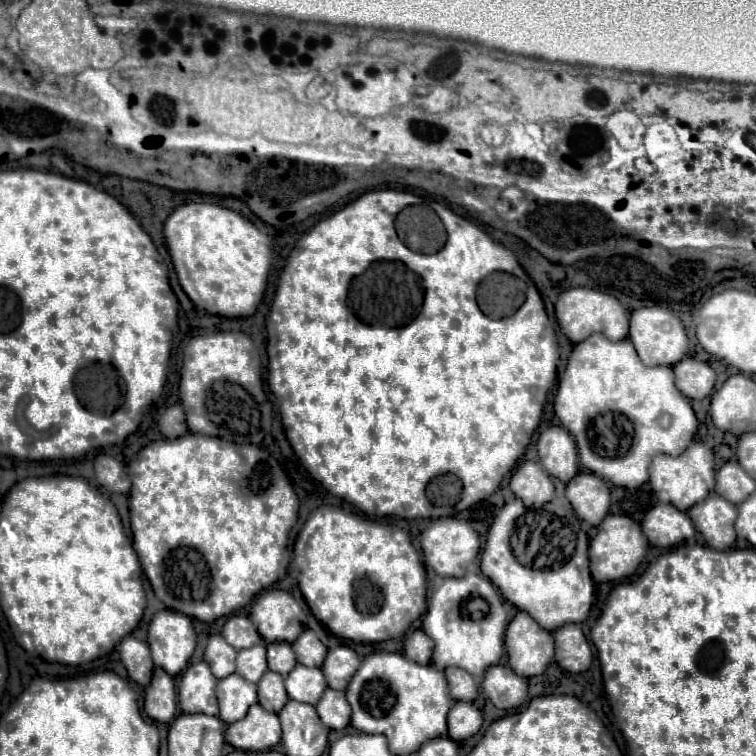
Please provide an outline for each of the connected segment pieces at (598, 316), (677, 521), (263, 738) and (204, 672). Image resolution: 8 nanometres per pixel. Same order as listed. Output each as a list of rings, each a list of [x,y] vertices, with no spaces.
[[[574,287],[564,291],[556,301],[556,319],[560,323],[560,331],[572,343],[580,343],[592,333],[602,333],[610,341],[620,341],[626,337],[628,329],[628,311],[620,305],[620,301],[608,293],[590,287]]]
[[[662,503],[646,513],[642,531],[654,547],[672,547],[694,537],[696,533],[690,517],[684,511],[674,509],[674,505]]]
[[[254,703],[246,717],[226,727],[226,741],[244,751],[266,751],[280,743],[282,729],[276,713],[268,713]]]
[[[206,661],[192,663],[180,679],[178,685],[178,703],[182,713],[204,713],[204,715],[218,715],[218,701],[216,701],[216,683],[218,679],[210,673]]]

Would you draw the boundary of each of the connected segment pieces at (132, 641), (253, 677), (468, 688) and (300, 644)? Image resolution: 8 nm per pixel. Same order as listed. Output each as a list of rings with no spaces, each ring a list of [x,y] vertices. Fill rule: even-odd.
[[[126,635],[118,645],[118,653],[120,653],[120,661],[128,669],[128,677],[146,687],[150,683],[152,669],[154,669],[146,641]]]
[[[254,645],[250,649],[238,651],[236,657],[236,673],[246,677],[250,683],[258,683],[262,673],[266,673],[266,647],[264,645]]]
[[[446,667],[446,679],[450,685],[450,697],[456,701],[474,701],[478,691],[470,673],[458,667]]]
[[[304,629],[302,635],[292,643],[292,649],[296,653],[298,663],[306,667],[320,667],[326,657],[326,647],[312,629]]]

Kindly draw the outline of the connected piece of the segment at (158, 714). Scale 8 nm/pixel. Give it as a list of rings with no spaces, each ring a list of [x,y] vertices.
[[[154,669],[152,683],[146,687],[144,713],[160,723],[170,723],[176,713],[174,679],[164,669]]]

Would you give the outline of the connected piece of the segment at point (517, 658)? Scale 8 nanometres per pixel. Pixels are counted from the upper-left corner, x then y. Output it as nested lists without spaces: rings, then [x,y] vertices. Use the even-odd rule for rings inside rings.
[[[520,611],[506,629],[506,653],[510,667],[524,679],[542,675],[554,657],[554,637],[528,613]]]

